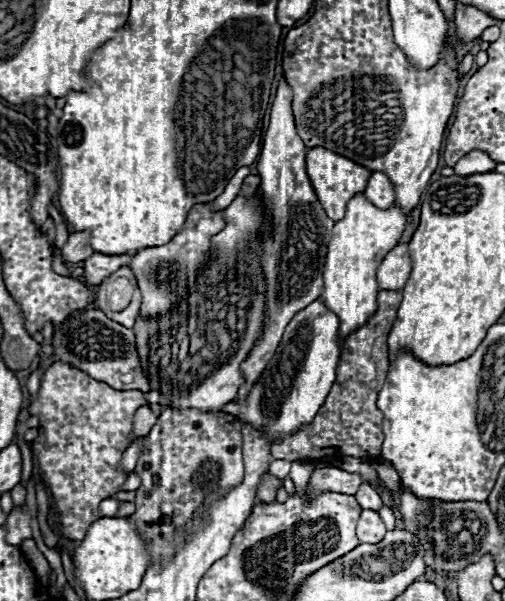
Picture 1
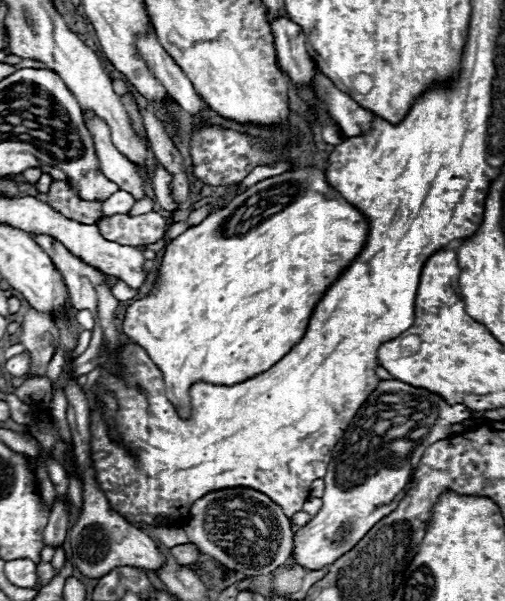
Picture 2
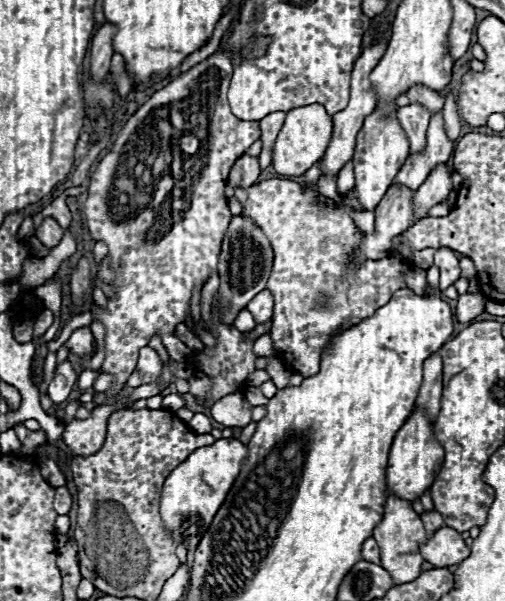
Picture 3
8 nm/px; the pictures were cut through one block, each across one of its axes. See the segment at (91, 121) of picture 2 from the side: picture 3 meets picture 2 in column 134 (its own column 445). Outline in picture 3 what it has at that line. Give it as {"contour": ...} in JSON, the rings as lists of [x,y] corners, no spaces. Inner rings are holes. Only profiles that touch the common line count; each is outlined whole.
{"contour":[[[442,164],[428,176],[428,180],[414,192],[414,216],[416,218],[426,218],[428,210],[442,200],[448,198],[452,192],[452,178],[450,178],[450,168]]]}

